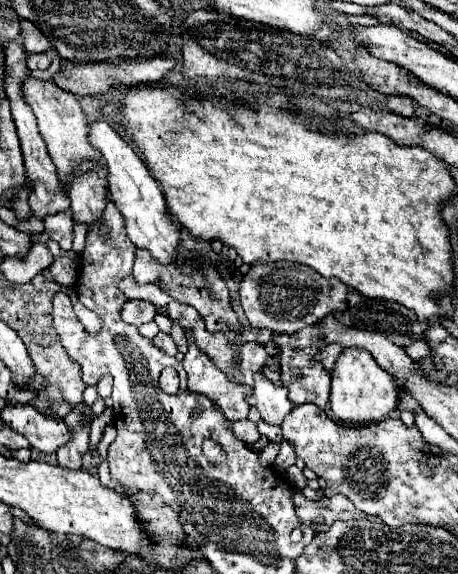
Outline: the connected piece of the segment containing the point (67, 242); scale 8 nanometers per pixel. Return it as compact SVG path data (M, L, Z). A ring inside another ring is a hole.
M68 210L44 218L44 232L52 240L56 240L62 250L72 248L72 226L74 226L74 222L72 222L72 214Z

